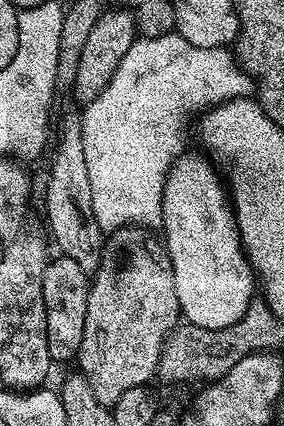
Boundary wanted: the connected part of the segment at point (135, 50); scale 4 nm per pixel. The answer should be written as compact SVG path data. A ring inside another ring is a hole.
M176 34L159 38L141 36L134 40L104 90L90 104L84 105L81 117L83 152L91 182L92 213L101 228L112 230L133 225L160 225L165 179L173 157L179 152L177 135L181 132L181 119L188 112L200 114L215 104L252 97L254 92L253 77L237 63L228 47L191 46L187 38Z

